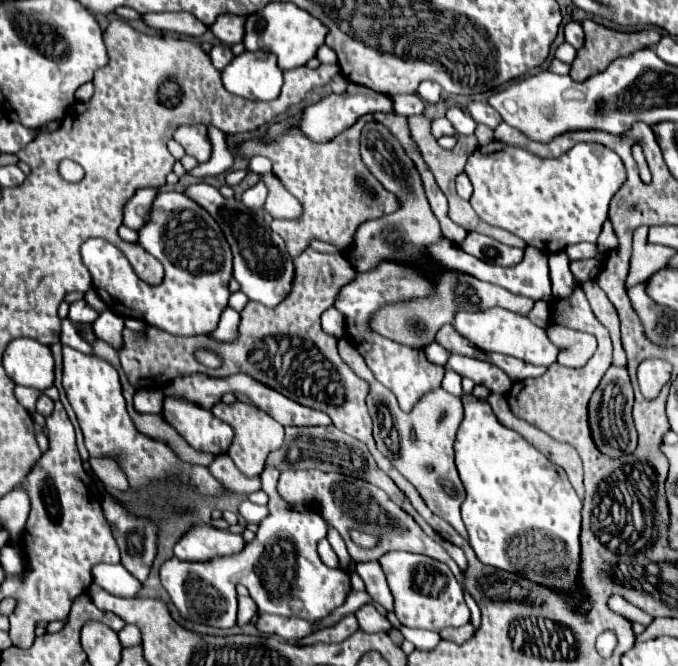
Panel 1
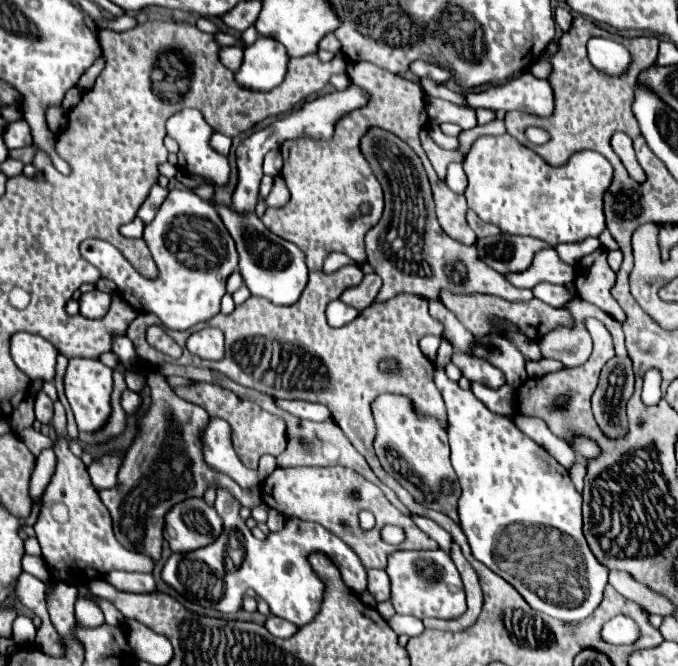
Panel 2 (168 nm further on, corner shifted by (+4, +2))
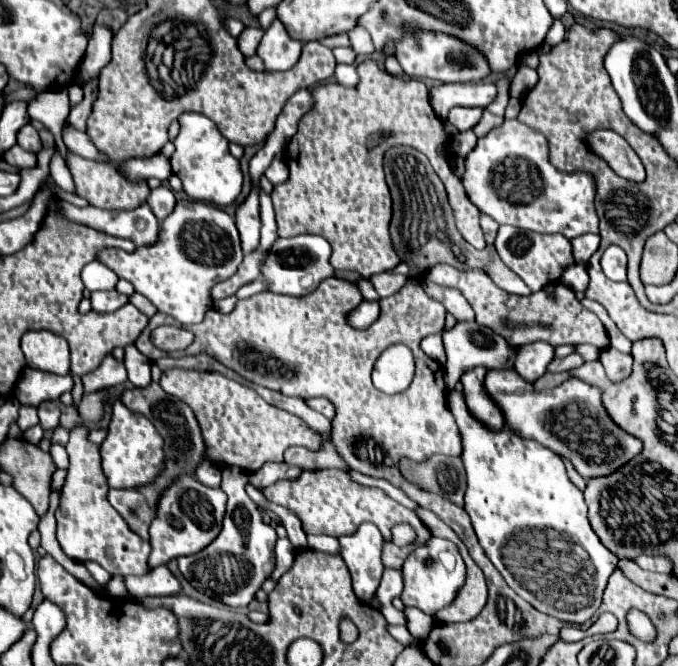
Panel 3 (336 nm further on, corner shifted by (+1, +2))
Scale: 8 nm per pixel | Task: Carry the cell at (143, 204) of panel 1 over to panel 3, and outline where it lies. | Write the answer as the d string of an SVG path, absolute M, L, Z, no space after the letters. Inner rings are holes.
M161 185L161 187L151 191L151 195L147 197L147 203L151 205L151 211L155 213L155 217L165 219L167 215L173 213L177 199L175 199L175 195L173 195L173 191L169 187Z

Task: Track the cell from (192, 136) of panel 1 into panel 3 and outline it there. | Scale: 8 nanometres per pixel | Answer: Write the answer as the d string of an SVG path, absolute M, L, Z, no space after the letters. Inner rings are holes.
M183 113L179 117L181 131L175 137L175 153L171 155L171 171L181 179L183 191L189 199L213 203L217 207L231 205L243 187L243 173L239 161L229 153L229 141L219 133L217 125L199 115L199 113Z

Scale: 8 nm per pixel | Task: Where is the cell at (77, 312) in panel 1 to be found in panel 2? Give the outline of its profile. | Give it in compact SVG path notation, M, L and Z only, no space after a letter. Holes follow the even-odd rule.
M100 289L88 291L78 299L80 315L90 319L102 319L110 309L110 301L112 301L110 293L104 293Z

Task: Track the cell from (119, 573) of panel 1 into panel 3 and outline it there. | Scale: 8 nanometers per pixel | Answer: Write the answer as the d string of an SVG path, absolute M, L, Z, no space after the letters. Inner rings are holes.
M155 567L151 573L141 577L125 577L127 591L135 597L167 597L181 593L181 583L167 567Z

